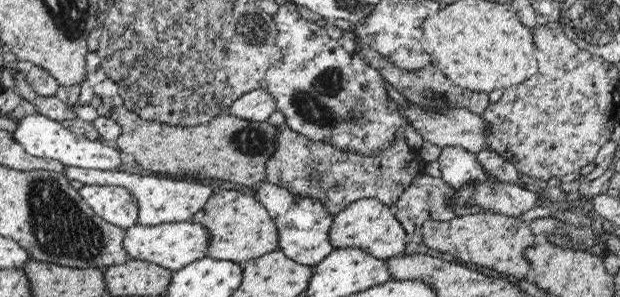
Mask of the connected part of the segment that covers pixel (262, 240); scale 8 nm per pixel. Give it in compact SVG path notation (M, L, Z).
M231 189L214 192L203 205L203 209L197 211L188 221L207 228L209 232L207 256L215 260L241 264L278 249L277 226L255 195L243 195Z

